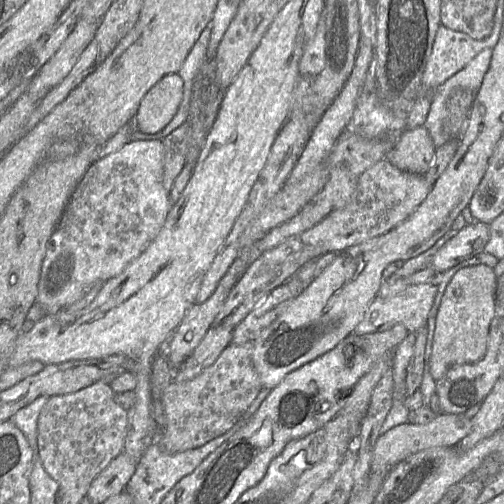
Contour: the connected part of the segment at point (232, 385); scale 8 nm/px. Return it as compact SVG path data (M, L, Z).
M230 343L217 360L194 379L171 382L162 395L165 425L158 444L168 453L177 453L204 445L229 431L245 414L262 388L252 363L252 343Z

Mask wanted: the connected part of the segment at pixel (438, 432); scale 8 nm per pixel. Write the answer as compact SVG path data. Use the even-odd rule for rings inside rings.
M440 414L427 424L404 423L400 424L377 438L370 461L368 489L376 496L383 480L390 469L398 462L406 459L421 450L438 446L455 446L468 435L472 426L471 419L464 414Z

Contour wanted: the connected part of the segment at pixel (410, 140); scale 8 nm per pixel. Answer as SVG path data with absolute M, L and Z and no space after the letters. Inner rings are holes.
M421 126L405 130L384 159L401 171L424 175L433 163L435 153L429 133Z

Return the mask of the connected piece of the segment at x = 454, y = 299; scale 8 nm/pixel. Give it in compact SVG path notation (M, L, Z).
M486 265L459 270L446 287L436 318L432 350L428 360L431 376L442 378L453 365L475 363L487 349L489 326L495 312L497 276Z

